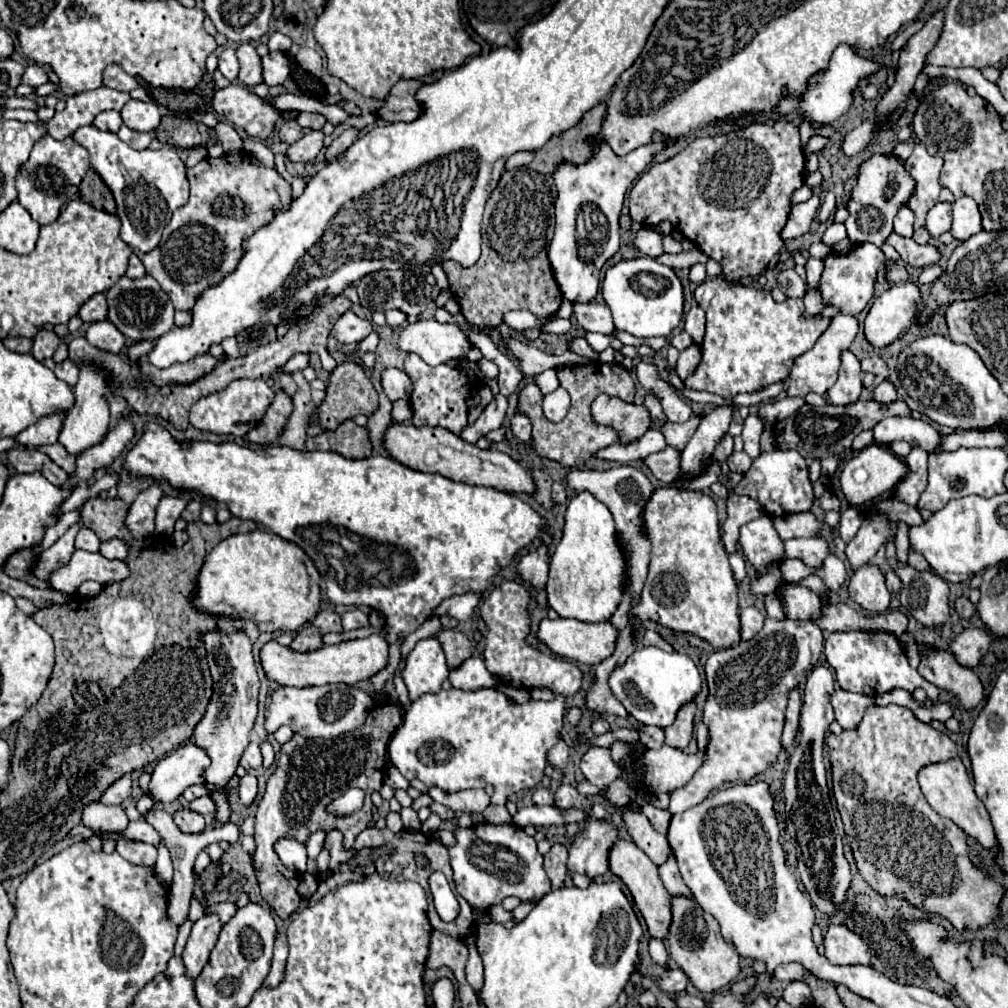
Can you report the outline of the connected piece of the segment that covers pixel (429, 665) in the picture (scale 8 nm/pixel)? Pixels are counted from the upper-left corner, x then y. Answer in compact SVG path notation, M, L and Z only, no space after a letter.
M436 638L420 640L408 654L408 674L402 676L408 686L410 700L418 700L426 692L440 692L442 682L448 678L444 652Z

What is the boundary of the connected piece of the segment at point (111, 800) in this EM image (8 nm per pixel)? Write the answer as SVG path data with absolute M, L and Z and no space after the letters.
M124 774L122 778L118 778L100 798L102 804L122 804L128 796L130 796L130 788L132 788L132 780L130 774Z

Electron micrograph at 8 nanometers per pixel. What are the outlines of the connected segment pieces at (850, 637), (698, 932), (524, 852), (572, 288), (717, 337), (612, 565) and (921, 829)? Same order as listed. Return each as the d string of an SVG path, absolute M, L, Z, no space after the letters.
M852 630L852 632L832 632L826 636L824 642L824 656L828 664L836 672L836 680L842 690L858 692L866 696L880 696L894 688L904 688L912 692L916 686L926 690L928 702L936 702L940 688L924 680L916 668L908 664L908 658L900 646L900 640L890 632L864 632L864 630Z
M672 896L670 904L672 904L672 922L668 936L664 940L670 958L686 972L692 984L704 994L718 992L728 984L732 984L740 974L740 964L738 964L740 956L736 948L724 942L724 938L720 936L718 920L712 914L704 912L702 906L692 898Z
M480 824L456 830L454 834L458 844L448 848L454 882L470 906L484 912L488 906L500 904L506 896L538 902L550 892L550 880L542 868L542 854L536 850L536 840L522 828L514 824Z
M662 132L652 134L652 142L646 146L640 146L626 156L616 156L612 148L604 140L588 138L588 144L592 148L592 156L584 164L572 164L572 162L560 162L552 174L558 196L554 202L554 214L556 214L556 226L554 226L554 238L548 248L548 258L556 276L556 282L570 302L590 302L600 284L600 270L606 260L610 260L618 252L618 240L620 240L620 226L618 216L624 204L624 194L628 190L628 184L632 184L654 160L656 154L660 154L664 148L676 144L678 140L672 136L666 136Z
M724 276L706 278L702 284L698 284L698 288L694 290L694 300L706 312L706 336L702 342L702 360L696 366L694 374L684 380L684 386L692 390L706 390L722 398L730 398L740 392L758 392L774 382L780 382L784 376L788 376L792 362L814 346L818 336L828 328L830 320L816 316L804 320L800 312L802 298L788 298L778 304L772 300L768 290L744 286L740 282L728 282Z
M580 492L568 504L564 534L552 554L548 606L560 616L572 616L580 622L608 622L620 604L624 576L626 562L616 540L612 514L590 492Z
M890 704L870 706L854 730L826 734L826 746L832 764L832 792L844 822L844 832L852 848L856 868L860 876L872 886L872 890L882 896L890 894L906 898L914 906L936 912L952 922L956 930L986 926L998 910L1002 886L972 862L964 832L950 818L944 818L934 808L930 808L916 782L916 772L924 764L958 756L956 744L944 732L938 732L930 724L920 722L912 710Z

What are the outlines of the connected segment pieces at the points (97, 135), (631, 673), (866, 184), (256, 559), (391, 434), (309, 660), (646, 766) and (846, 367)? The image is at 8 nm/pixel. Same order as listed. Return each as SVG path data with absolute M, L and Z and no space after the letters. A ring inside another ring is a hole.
M82 126L80 128L80 138L74 138L78 144L86 146L90 150L90 164L94 168L94 172L104 180L104 184L112 190L116 206L118 206L118 218L122 222L120 228L120 238L134 250L140 254L146 254L150 250L154 250L162 238L164 228L170 224L172 212L180 206L184 206L188 202L188 178L186 178L186 166L180 160L180 156L176 154L174 148L164 146L162 150L134 150L128 144L124 144L114 132L102 132L96 126Z
M640 646L628 656L622 666L616 666L610 672L608 684L612 694L640 724L666 728L668 724L672 724L680 704L686 704L688 700L696 698L702 680L690 656L678 652L664 652L656 646Z
M874 154L868 160L864 160L858 166L856 186L852 188L850 200L846 204L848 214L850 214L846 218L846 222L844 222L848 238L852 242L858 242L858 244L864 244L864 242L876 244L876 246L880 246L884 250L884 254L886 254L888 260L898 262L900 260L898 252L892 246L886 246L884 240L892 232L892 218L912 198L914 186L916 186L916 182L906 172L904 162L900 158L896 158L894 154Z
M254 530L222 540L206 556L192 602L202 612L250 618L262 632L294 632L314 620L320 610L318 578L314 562L298 544L266 530ZM312 578L316 578L316 596L310 594Z
M394 424L386 430L384 446L392 458L420 472L438 472L456 482L490 486L502 492L532 494L532 478L516 460L512 460L504 452L480 450L474 444L462 440L460 436L448 432L446 428L416 428L416 426L406 426L406 424ZM432 450L436 450L438 458L434 462L428 462L428 452Z
M372 634L368 638L356 638L334 646L322 646L314 652L292 652L290 648L280 646L276 640L270 640L260 650L260 664L266 672L266 678L274 680L280 686L304 688L332 682L354 686L362 680L368 680L388 664L388 642L380 634Z
M664 744L658 750L646 750L638 760L644 772L644 784L650 792L672 792L688 784L694 772L704 762L704 752L686 754L678 748Z
M842 352L842 366L836 384L828 390L828 400L834 406L846 406L858 400L862 390L862 370L858 358L850 352Z

